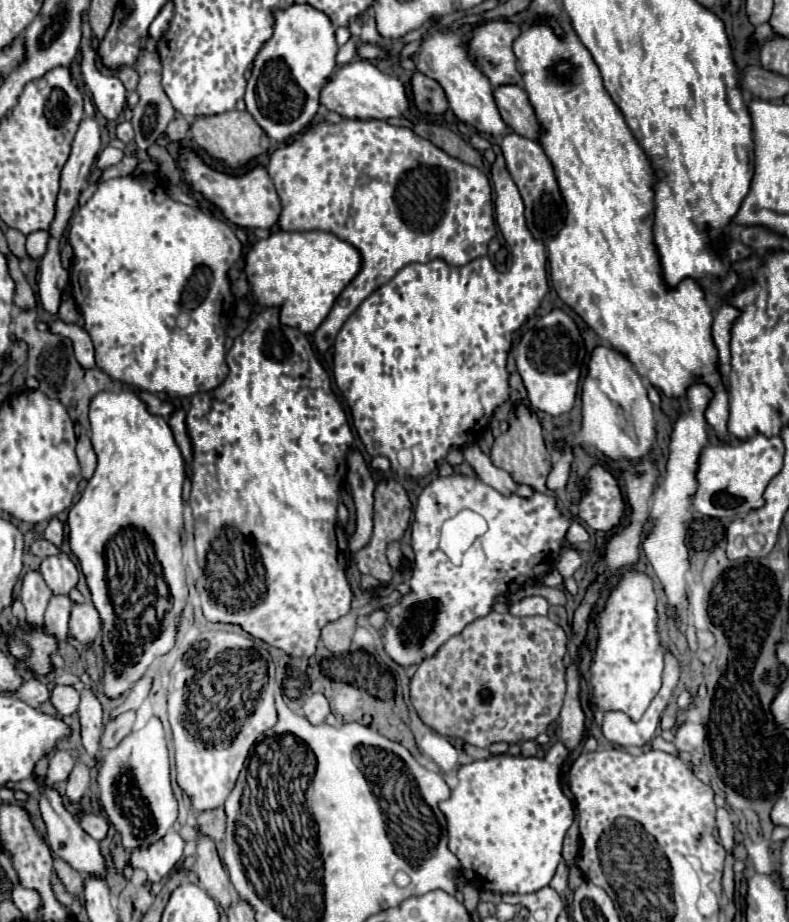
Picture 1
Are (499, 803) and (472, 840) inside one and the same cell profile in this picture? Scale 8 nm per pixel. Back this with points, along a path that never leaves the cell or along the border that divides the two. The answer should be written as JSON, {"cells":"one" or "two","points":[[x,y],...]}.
{"cells":"one","points":[[479,820]]}

